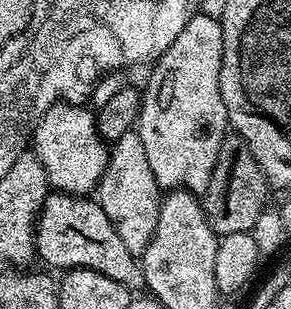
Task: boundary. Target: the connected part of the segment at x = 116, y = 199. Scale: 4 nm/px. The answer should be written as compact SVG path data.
M136 131L125 133L121 139L109 146L108 164L104 175L98 181L96 200L108 215L116 234L120 235L121 242L128 247L128 251L135 255L144 252L156 231L162 197L156 175L152 175L152 167L148 167L144 143L140 143L140 135Z

